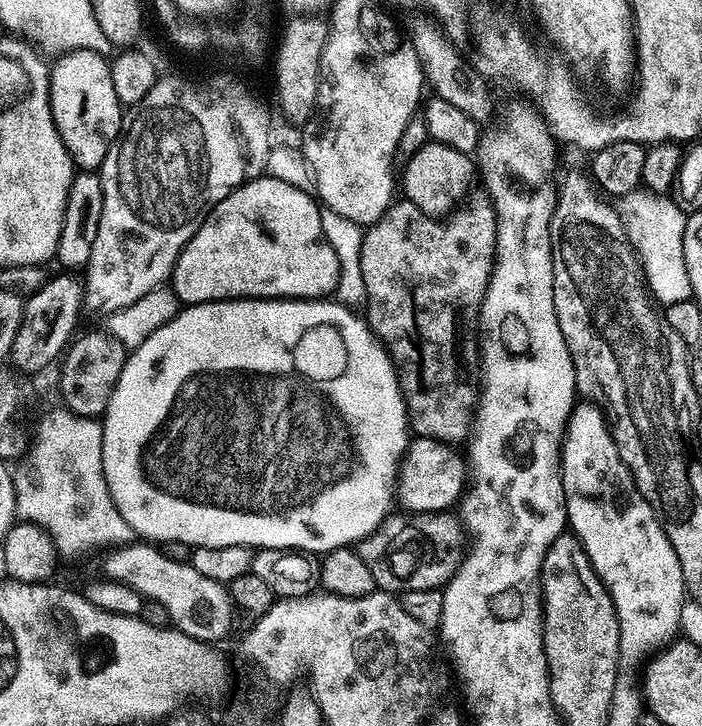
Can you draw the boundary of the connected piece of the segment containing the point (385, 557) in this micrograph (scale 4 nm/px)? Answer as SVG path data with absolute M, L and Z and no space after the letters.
M451 511L396 515L389 515L376 531L358 545L362 562L366 562L370 574L374 574L377 589L393 594L410 590L443 589L466 557L463 519Z

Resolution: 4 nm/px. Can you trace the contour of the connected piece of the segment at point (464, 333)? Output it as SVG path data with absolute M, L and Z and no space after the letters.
M484 190L469 191L466 199L452 209L443 218L427 216L414 202L403 198L397 199L386 210L377 224L371 225L362 238L362 282L366 282L366 323L372 329L377 340L388 349L396 374L400 378L400 389L404 395L404 405L408 408L408 423L416 436L429 436L432 440L440 440L444 444L459 445L459 440L467 441L474 428L476 410L480 402L482 387L482 348L478 343L478 325L480 324L480 307L487 294L491 282L493 265L496 263L496 210L492 198Z

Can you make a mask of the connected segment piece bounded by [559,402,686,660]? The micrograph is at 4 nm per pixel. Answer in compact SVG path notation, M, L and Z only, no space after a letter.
M580 402L568 413L559 446L559 468L564 509L568 515L567 527L584 548L589 566L604 584L616 611L619 655L628 660L636 660L639 656L649 657L665 647L679 631L679 615L686 603L682 566L678 566L678 556L662 530L659 516L650 502L642 498L630 470L622 462L604 413L595 404Z

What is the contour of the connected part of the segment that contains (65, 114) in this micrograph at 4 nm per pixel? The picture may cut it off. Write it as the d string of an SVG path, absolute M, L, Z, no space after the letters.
M90 50L67 52L57 60L60 61L56 65L54 63L51 65L48 77L48 93L52 103L54 126L77 169L99 169L101 162L104 161L110 150L110 146L118 139L122 131L122 105L118 94L114 94L112 65L101 53Z

